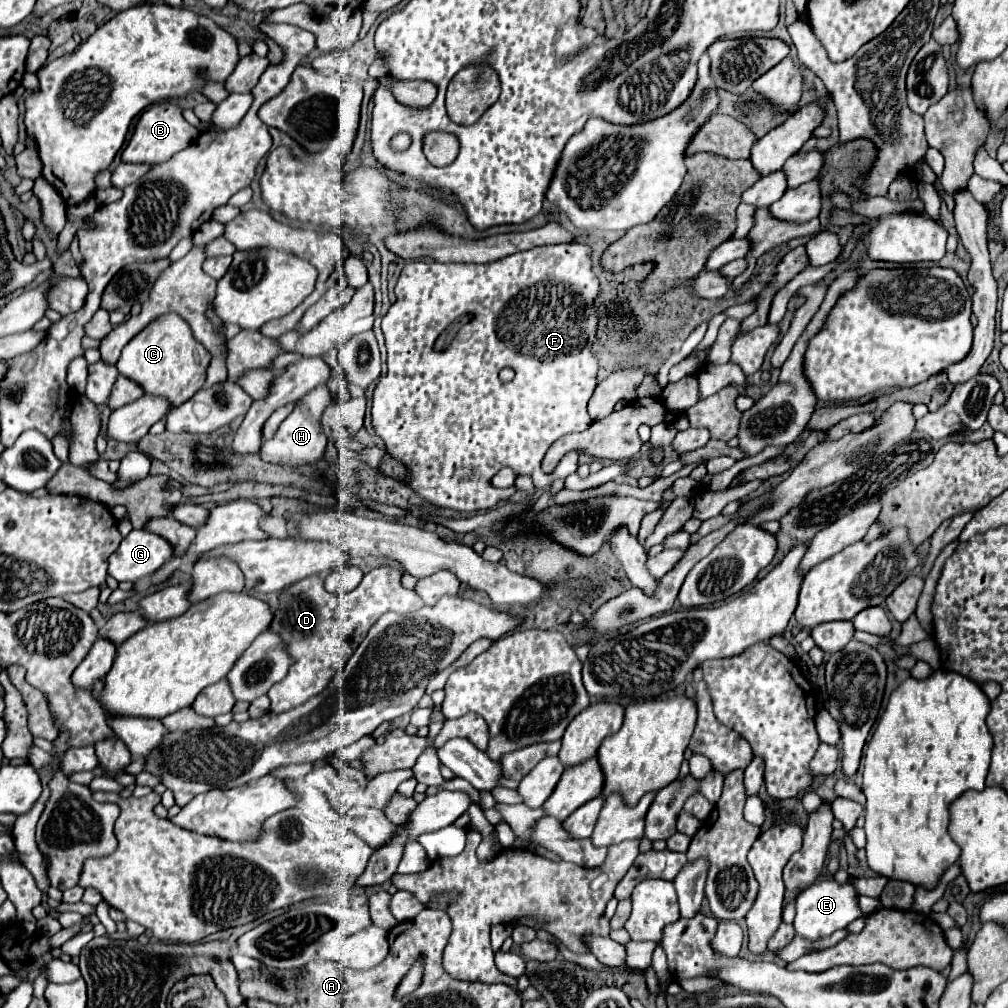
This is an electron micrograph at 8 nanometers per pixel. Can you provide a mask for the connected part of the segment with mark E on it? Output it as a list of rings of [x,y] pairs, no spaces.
[[[822,881],[822,883],[810,885],[796,899],[796,919],[794,919],[796,935],[804,937],[808,941],[818,941],[822,937],[832,935],[836,929],[848,927],[854,919],[862,917],[856,897],[858,897],[858,893],[854,891],[854,887],[850,883],[838,885],[836,881]]]

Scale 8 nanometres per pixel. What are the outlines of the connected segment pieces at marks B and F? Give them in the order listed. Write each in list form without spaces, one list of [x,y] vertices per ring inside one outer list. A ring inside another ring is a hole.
[[[156,103],[150,105],[138,119],[134,135],[130,139],[130,143],[126,145],[126,149],[122,151],[122,161],[124,163],[144,163],[144,165],[158,165],[168,161],[172,155],[176,155],[178,151],[186,149],[188,145],[192,145],[198,139],[198,129],[192,127],[184,117],[182,117],[182,109],[176,103]]]
[[[562,243],[562,245],[540,245],[528,251],[518,251],[514,255],[502,257],[492,263],[440,263],[440,261],[410,261],[396,283],[396,303],[390,305],[388,313],[382,317],[382,331],[386,337],[386,349],[388,349],[388,371],[386,377],[382,377],[374,389],[374,405],[372,405],[372,423],[376,435],[380,435],[386,443],[386,451],[392,459],[402,463],[406,467],[406,485],[420,495],[424,501],[436,505],[436,507],[450,507],[456,511],[480,511],[496,507],[498,501],[510,499],[518,487],[512,485],[508,489],[496,489],[492,485],[492,477],[502,469],[510,467],[516,475],[530,475],[534,485],[538,489],[550,487],[556,475],[548,475],[540,469],[540,461],[546,453],[546,447],[554,443],[554,439],[566,435],[566,433],[578,433],[584,431],[592,419],[586,411],[586,403],[590,395],[596,389],[596,371],[598,363],[594,355],[590,353],[590,343],[594,343],[594,327],[596,327],[596,311],[594,311],[594,295],[598,295],[598,279],[592,273],[590,265],[590,247],[580,243]],[[460,315],[470,315],[470,323],[466,323],[456,337],[452,339],[450,347],[444,351],[434,349],[434,341],[438,335]],[[502,367],[514,367],[516,377],[512,383],[502,383],[498,379],[498,371]]]

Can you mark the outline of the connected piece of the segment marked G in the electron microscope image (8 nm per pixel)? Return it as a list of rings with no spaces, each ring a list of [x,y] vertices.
[[[132,529],[122,539],[120,547],[108,557],[108,575],[116,581],[136,583],[158,571],[170,555],[172,547],[166,539],[148,529]]]

